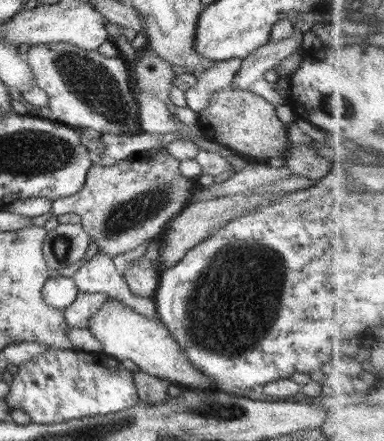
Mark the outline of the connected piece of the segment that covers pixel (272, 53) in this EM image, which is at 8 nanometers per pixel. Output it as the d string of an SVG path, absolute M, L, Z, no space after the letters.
M295 30L286 39L276 42L268 41L243 59L242 66L234 75L231 86L237 86L240 90L266 98L275 107L286 104L286 100L282 99L264 79L264 73L274 69L280 62L296 52L299 46L305 44L317 44L317 42L310 40L300 30Z

